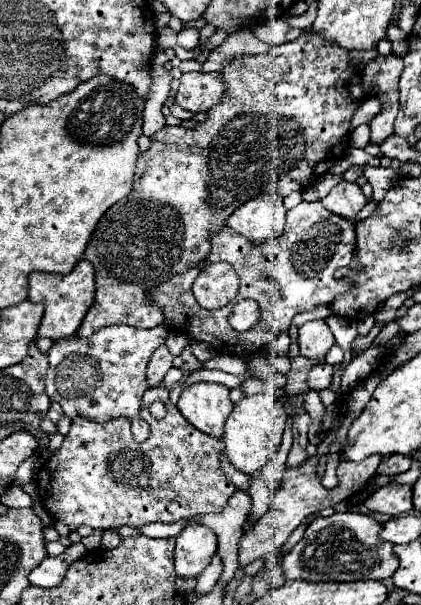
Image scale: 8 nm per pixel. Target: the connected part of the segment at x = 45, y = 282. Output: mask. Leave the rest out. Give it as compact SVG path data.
M78 261L76 267L68 275L52 275L52 273L40 273L34 271L28 275L28 301L42 303L44 305L44 317L38 327L38 337L48 339L62 339L68 335L74 335L84 315L94 303L94 267L88 261Z

